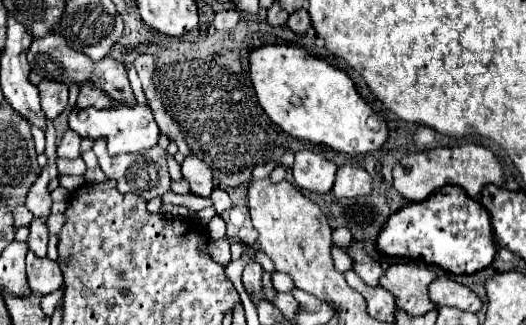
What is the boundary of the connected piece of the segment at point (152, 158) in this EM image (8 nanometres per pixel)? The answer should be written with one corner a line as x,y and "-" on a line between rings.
101,137
95,141
93,151
99,159
99,165
103,169
103,173
107,175
107,179
117,181
117,189
121,193
137,193
139,197
143,197
145,201
153,199
153,197
161,197
163,193
167,193
171,189
171,177
167,171
167,161
165,161
165,151
155,145
153,149
147,149
143,153
129,153
129,155
109,155
107,151
107,141

